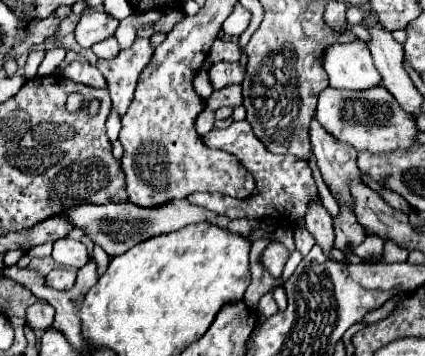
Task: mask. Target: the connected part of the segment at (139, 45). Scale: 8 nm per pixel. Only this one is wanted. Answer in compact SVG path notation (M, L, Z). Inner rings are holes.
M136 39L132 47L122 49L116 59L100 59L98 69L108 81L108 91L112 97L112 107L122 115L134 95L134 87L138 81L140 71L152 59L152 45L150 39Z

